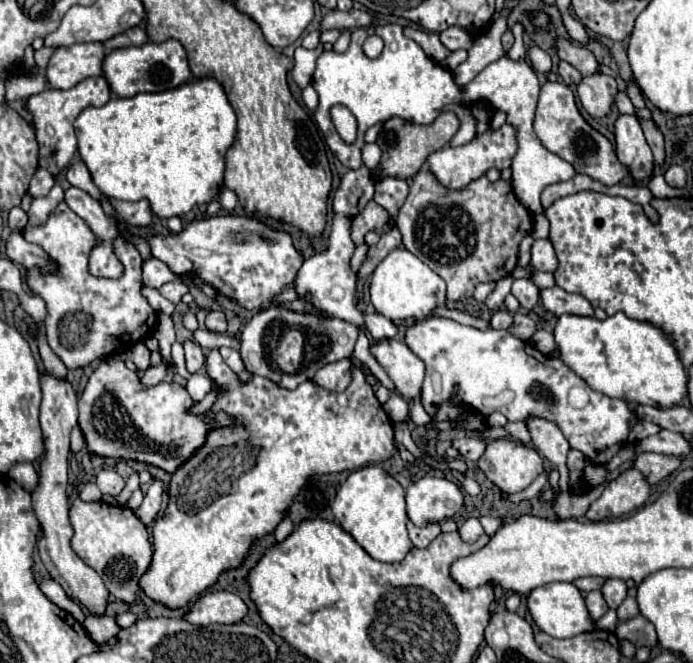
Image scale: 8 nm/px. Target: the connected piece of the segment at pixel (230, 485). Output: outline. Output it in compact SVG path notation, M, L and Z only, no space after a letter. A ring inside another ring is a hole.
M218 350L210 352L206 368L212 386L220 390L220 398L214 402L210 412L216 414L222 410L234 422L230 426L210 428L206 442L184 464L180 464L168 484L168 508L154 522L154 556L138 586L150 600L170 610L188 606L190 600L214 586L224 570L240 568L248 558L252 544L274 532L286 518L308 478L314 474L332 474L380 464L398 454L394 426L382 410L372 386L366 384L364 374L356 366L352 370L352 382L344 392L330 392L312 380L302 382L296 390L278 388L262 376L252 376L252 380L242 382L222 360Z

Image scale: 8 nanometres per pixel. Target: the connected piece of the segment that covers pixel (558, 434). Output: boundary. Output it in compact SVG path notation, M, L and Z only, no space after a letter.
M534 418L528 422L528 430L532 434L532 442L536 450L548 458L562 474L566 472L566 456L570 452L570 444L558 424L544 420L544 418Z

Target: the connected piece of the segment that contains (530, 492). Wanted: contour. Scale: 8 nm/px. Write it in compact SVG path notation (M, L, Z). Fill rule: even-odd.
M544 470L524 491L513 495L505 495L505 499L518 504L523 500L529 500L531 498L537 497L547 484L548 472Z

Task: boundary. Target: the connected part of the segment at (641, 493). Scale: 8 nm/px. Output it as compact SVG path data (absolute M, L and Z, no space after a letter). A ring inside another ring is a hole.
M636 468L624 470L610 486L602 492L602 496L590 506L586 516L590 520L604 520L606 516L624 516L646 504L650 498L650 484L644 474Z

